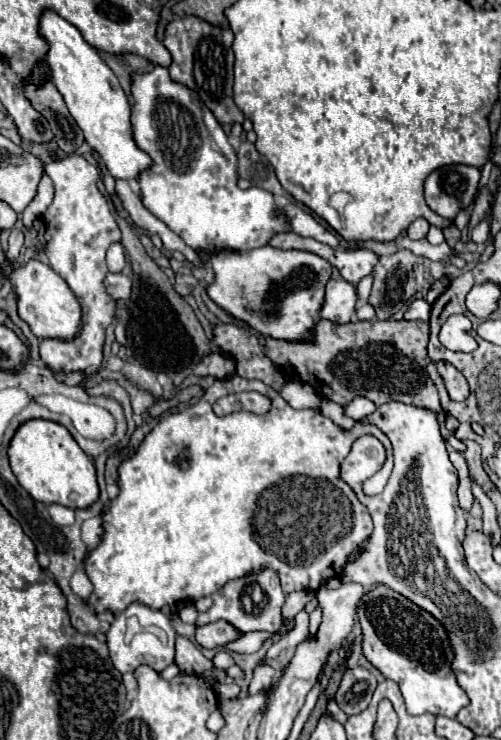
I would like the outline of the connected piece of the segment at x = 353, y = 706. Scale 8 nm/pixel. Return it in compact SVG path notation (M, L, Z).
M362 666L348 668L344 672L344 678L340 682L340 688L338 688L334 700L348 716L360 714L362 710L368 708L372 694L376 690L376 684L378 682L376 682L374 674L368 672L366 668L362 668Z

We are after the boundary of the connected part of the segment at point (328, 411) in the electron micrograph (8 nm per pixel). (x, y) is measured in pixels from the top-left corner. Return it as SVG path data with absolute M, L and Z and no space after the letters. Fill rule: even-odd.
M322 398L320 412L322 412L324 416L328 416L330 420L334 420L334 422L336 422L340 428L344 428L344 430L348 430L348 428L354 424L354 420L344 414L344 406L342 406L342 404L336 404L336 402L328 400L328 398Z

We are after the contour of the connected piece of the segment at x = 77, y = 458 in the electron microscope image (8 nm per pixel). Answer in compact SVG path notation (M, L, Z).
M50 420L24 422L10 442L8 458L20 486L30 496L34 496L34 500L46 506L62 504L68 508L88 508L100 496L92 458L76 444L72 434L56 422Z

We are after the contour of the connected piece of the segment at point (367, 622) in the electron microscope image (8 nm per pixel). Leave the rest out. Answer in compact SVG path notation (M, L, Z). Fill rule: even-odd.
M378 586L366 592L358 604L358 618L364 632L362 652L364 656L390 680L394 680L406 700L410 714L430 712L434 716L456 718L460 708L468 706L466 692L458 686L454 672L450 668L454 652L446 630L428 612L390 590L388 586Z

